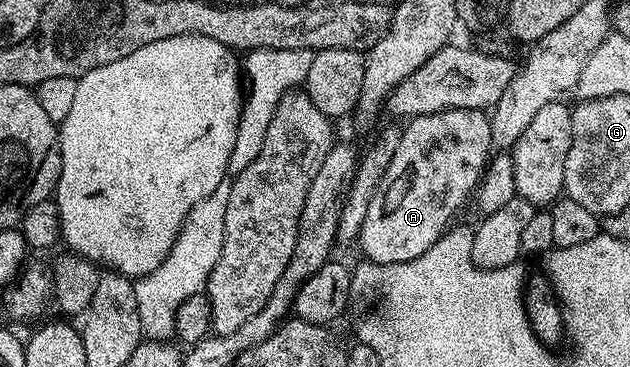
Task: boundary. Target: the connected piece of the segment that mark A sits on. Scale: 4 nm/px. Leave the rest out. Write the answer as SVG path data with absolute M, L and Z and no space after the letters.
M450 108L416 116L406 124L407 128L402 129L401 146L397 146L397 154L393 154L393 162L389 162L389 170L385 170L385 178L381 178L379 189L373 194L373 202L369 202L365 226L361 226L357 241L358 247L363 247L362 255L378 264L400 264L425 254L425 250L452 227L451 216L457 215L459 207L472 199L493 152L490 119L479 110Z

